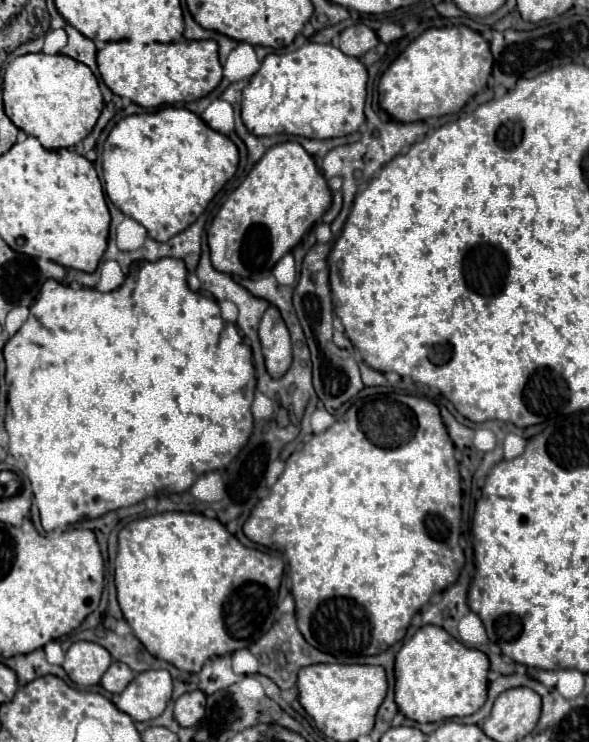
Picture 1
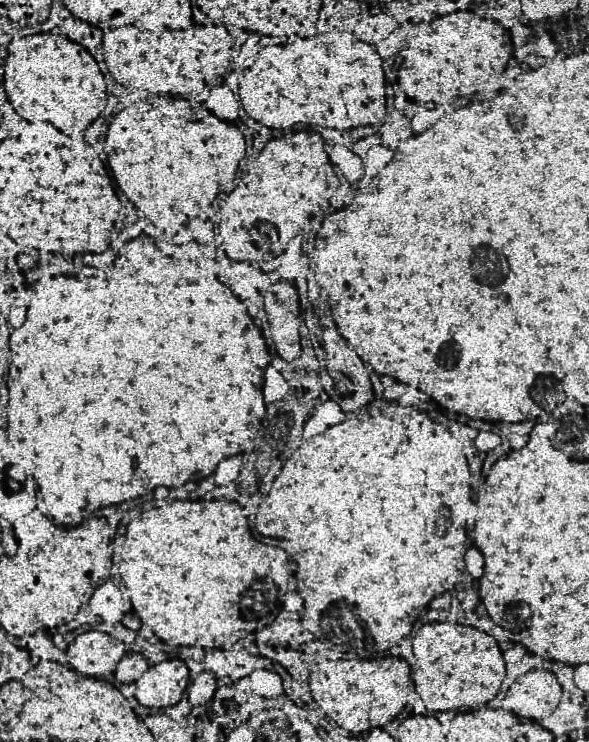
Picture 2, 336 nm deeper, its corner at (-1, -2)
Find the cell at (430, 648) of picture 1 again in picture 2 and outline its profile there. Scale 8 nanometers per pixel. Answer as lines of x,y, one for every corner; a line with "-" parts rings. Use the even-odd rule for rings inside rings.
427,623
413,641
413,689
429,711
477,711
489,703
505,679
505,665
493,639
477,627
455,623

